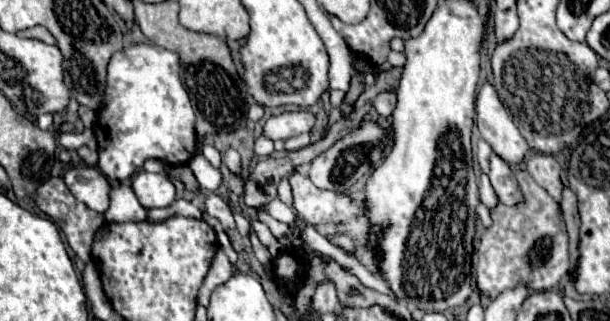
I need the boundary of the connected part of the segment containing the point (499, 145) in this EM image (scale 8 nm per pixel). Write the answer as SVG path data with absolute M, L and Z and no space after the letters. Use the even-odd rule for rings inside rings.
M487 81L477 95L477 127L481 137L493 147L493 151L509 165L517 165L529 151L527 141L519 133L517 125L509 119L501 105L495 87Z

